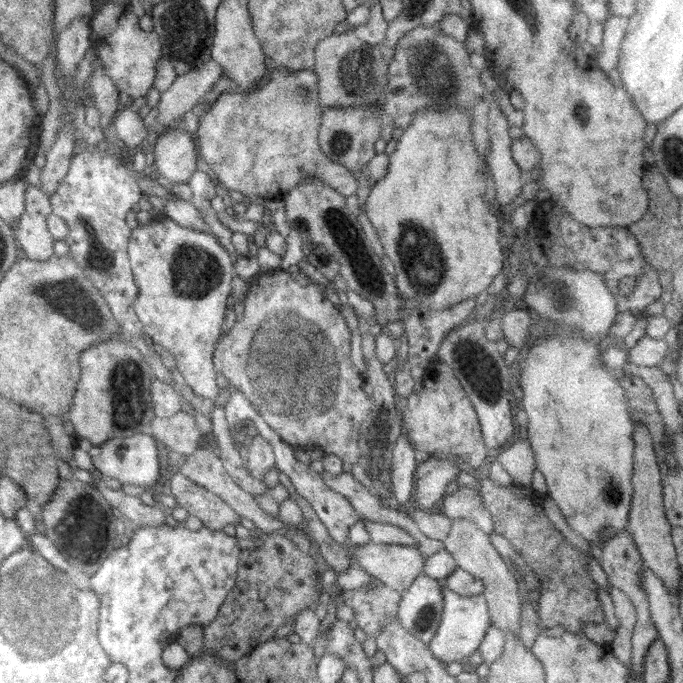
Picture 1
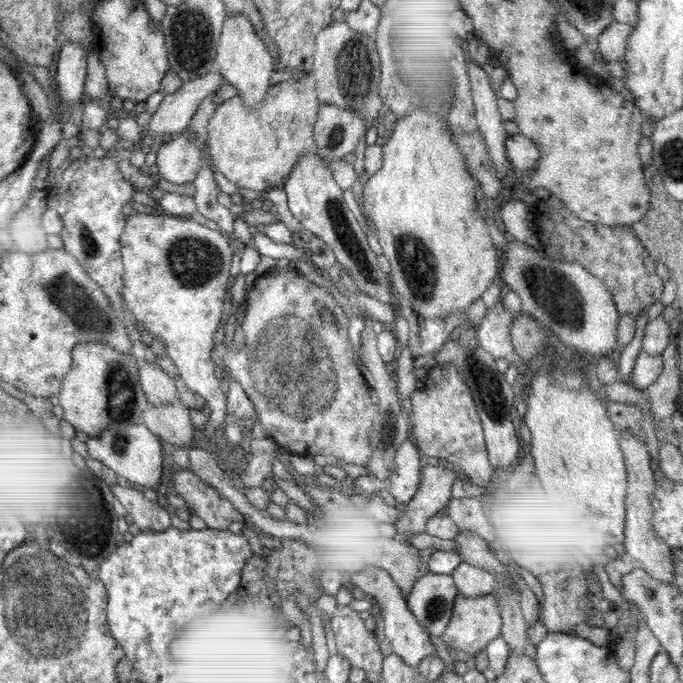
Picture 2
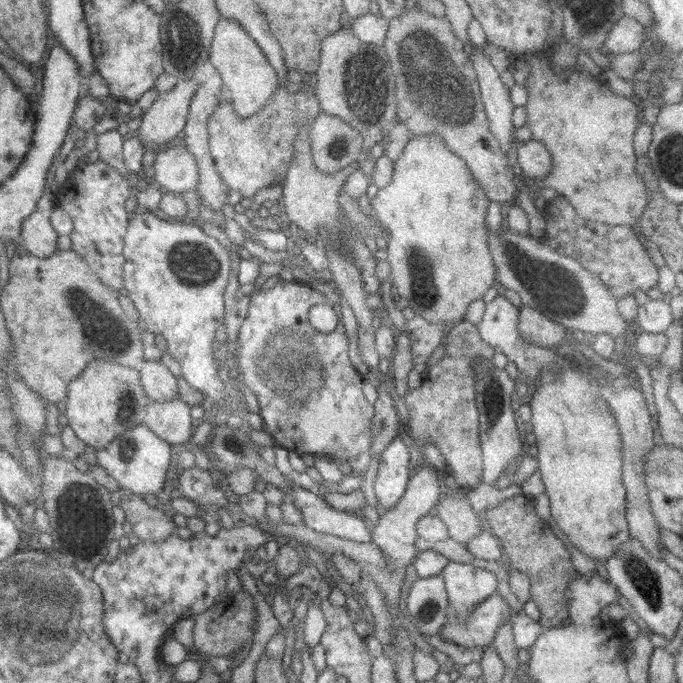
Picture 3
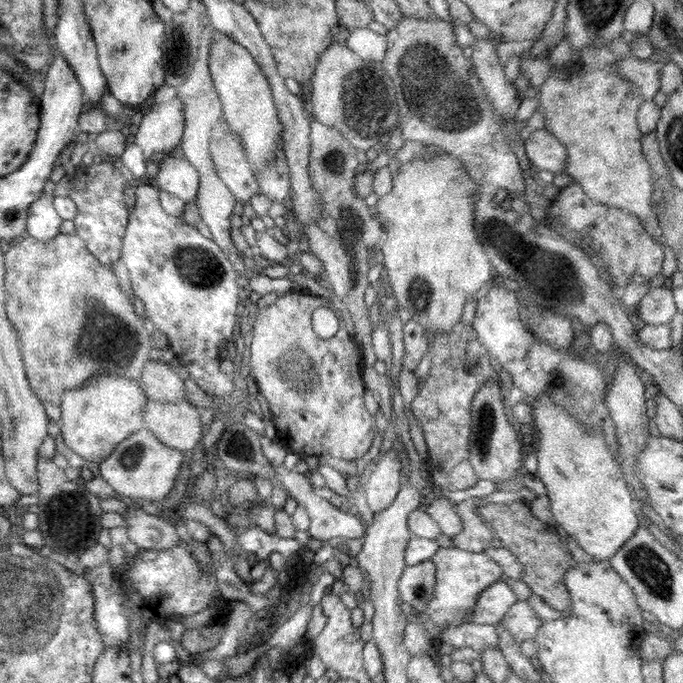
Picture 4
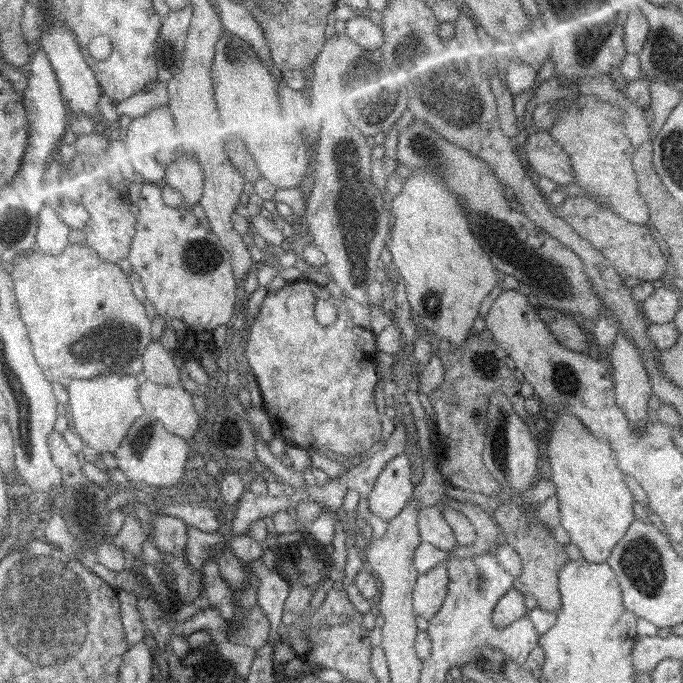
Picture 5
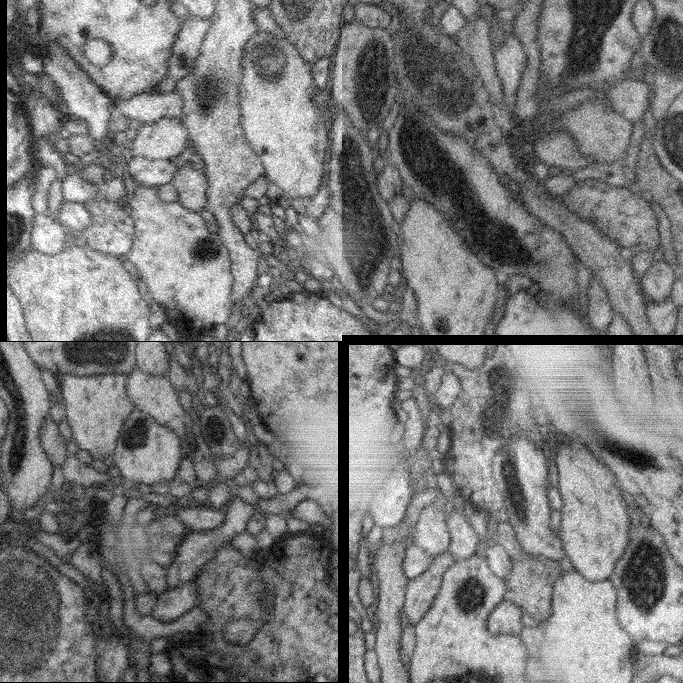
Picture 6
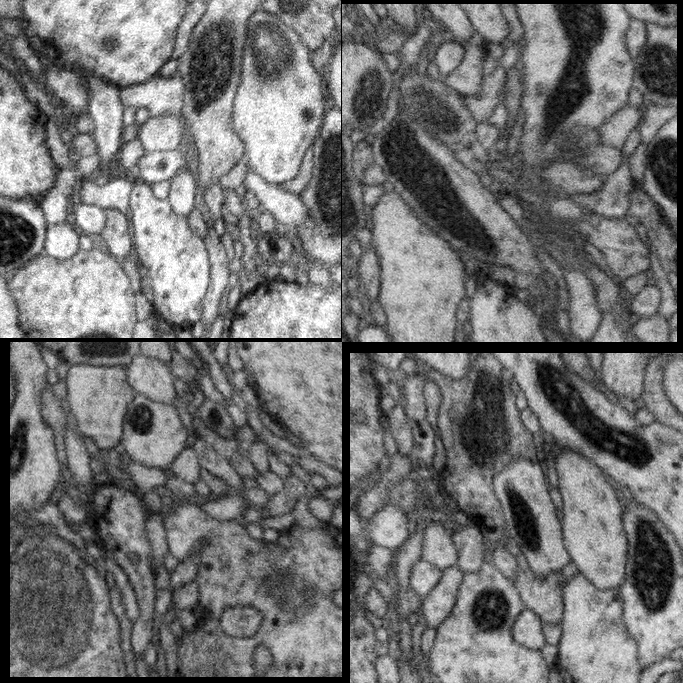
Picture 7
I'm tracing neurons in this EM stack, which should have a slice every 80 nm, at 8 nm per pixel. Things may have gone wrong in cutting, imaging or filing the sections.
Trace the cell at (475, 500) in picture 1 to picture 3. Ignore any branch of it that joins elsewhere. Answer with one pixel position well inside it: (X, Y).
(456, 512)

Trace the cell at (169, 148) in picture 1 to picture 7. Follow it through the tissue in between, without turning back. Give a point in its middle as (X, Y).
(182, 194)

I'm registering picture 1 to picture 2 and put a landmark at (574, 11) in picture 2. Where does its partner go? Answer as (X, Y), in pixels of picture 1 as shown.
(579, 9)

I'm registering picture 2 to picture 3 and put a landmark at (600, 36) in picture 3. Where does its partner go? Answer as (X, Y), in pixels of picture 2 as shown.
(596, 41)

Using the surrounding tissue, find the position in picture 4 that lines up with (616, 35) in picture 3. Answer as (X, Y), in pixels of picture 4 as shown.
(628, 15)

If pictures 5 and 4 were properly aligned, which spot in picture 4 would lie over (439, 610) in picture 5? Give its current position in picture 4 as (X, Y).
(425, 595)

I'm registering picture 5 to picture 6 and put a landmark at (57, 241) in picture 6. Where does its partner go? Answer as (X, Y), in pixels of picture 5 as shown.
(63, 241)

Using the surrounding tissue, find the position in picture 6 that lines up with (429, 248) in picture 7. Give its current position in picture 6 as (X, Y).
(460, 268)

